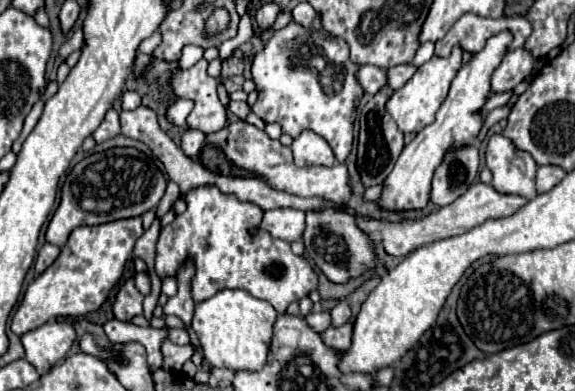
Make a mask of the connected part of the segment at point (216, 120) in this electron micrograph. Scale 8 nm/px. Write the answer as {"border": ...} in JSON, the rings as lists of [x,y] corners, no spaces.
{"border":[[[201,58],[189,70],[173,70],[169,78],[171,94],[175,98],[193,100],[193,110],[187,118],[187,126],[213,134],[225,128],[225,106],[217,98],[217,80],[207,74],[207,60]]]}

